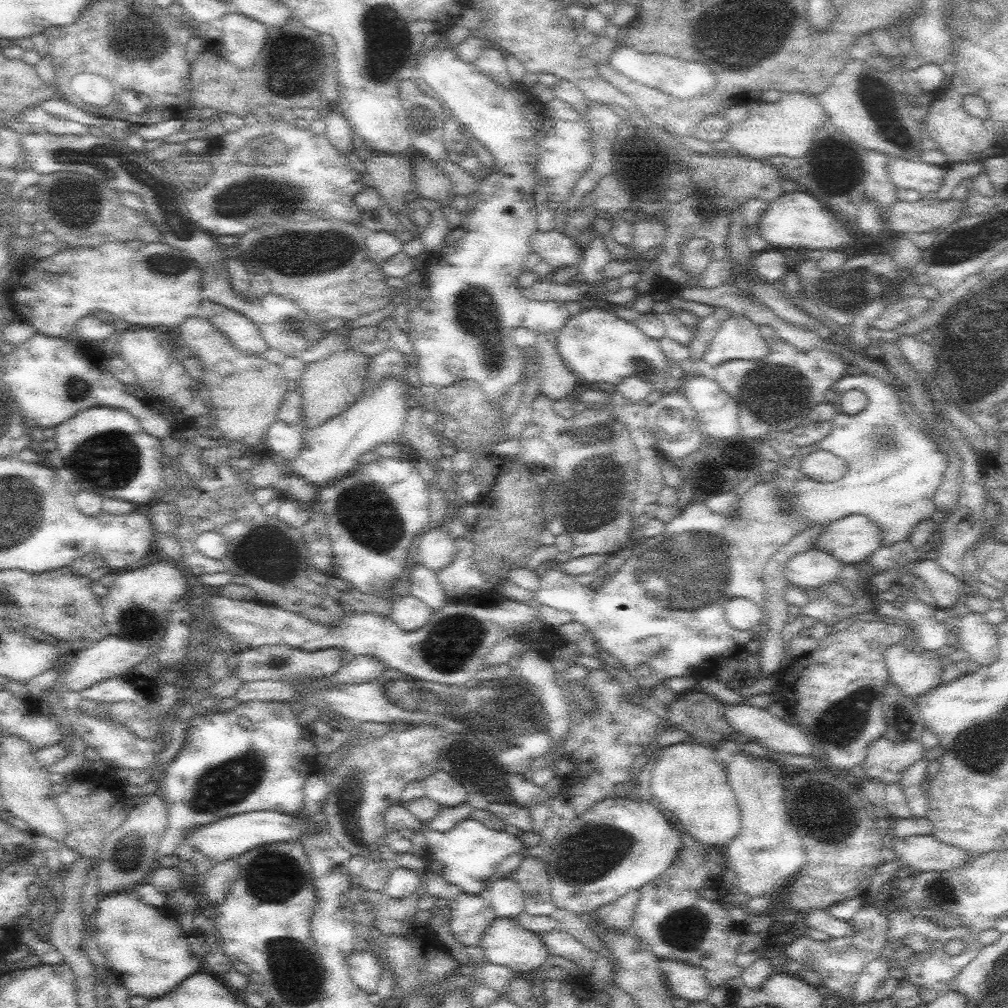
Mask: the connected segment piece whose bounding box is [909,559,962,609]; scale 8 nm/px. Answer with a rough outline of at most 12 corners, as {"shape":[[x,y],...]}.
{"shape":[[937,559],[909,569],[923,580],[940,609],[952,609],[962,581]]}

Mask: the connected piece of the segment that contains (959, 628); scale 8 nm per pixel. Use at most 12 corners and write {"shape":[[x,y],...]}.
{"shape":[[967,613],[953,622],[960,648],[978,666],[998,660],[996,624]]}

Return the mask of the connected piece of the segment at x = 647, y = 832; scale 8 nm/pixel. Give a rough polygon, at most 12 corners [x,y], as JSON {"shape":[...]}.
{"shape":[[606,798],[546,853],[550,898],[583,916],[673,865],[680,831]]}

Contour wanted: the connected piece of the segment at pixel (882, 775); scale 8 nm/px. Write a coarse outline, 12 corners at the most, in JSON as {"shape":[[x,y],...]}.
{"shape":[[921,740],[871,742],[862,767],[894,784],[922,760]]}

